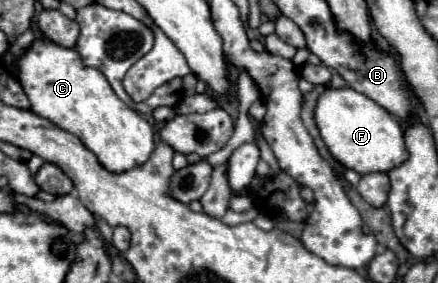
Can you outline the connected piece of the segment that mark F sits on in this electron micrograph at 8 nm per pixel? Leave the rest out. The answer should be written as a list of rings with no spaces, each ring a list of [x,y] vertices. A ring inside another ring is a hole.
[[[328,85],[326,91],[318,97],[314,121],[330,155],[342,167],[354,169],[360,175],[376,171],[388,173],[392,167],[398,167],[402,161],[408,159],[404,135],[398,121],[390,113],[386,113],[386,109],[374,105],[374,101],[362,97],[362,93],[350,87],[334,89]]]

